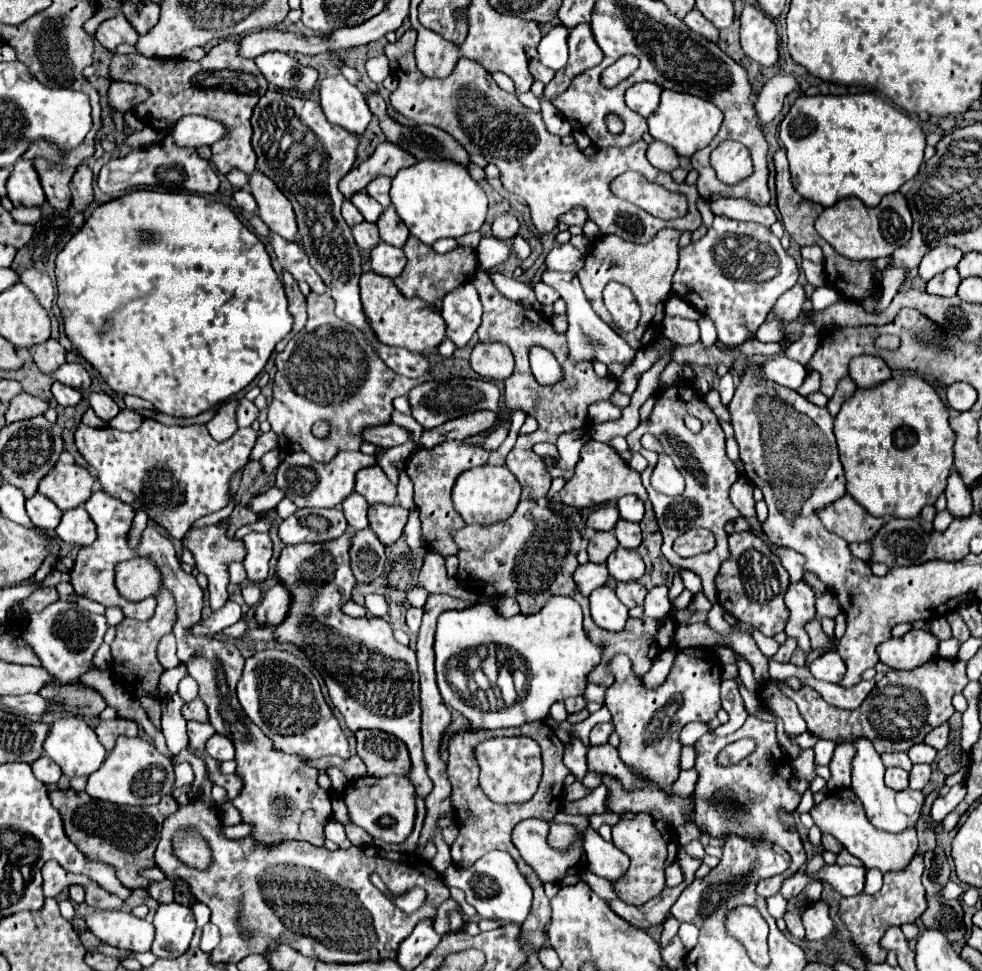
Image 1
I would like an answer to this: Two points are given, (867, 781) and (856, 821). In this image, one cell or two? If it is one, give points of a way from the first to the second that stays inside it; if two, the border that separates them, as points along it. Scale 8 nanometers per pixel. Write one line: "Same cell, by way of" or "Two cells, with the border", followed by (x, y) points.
Two cells, with the border (851, 788), (860, 799), (860, 802), (862, 802), (866, 818), (876, 828), (895, 835), (905, 832), (907, 829), (915, 828)

